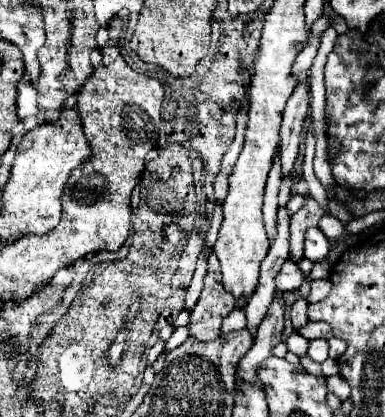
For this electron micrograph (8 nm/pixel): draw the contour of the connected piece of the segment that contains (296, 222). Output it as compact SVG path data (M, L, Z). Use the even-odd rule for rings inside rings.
M307 193L305 205L291 217L289 241L291 241L291 259L293 261L299 261L304 255L305 229L311 225L317 225L323 215L325 215L325 211L321 209L321 205L313 197L309 197L309 193Z

